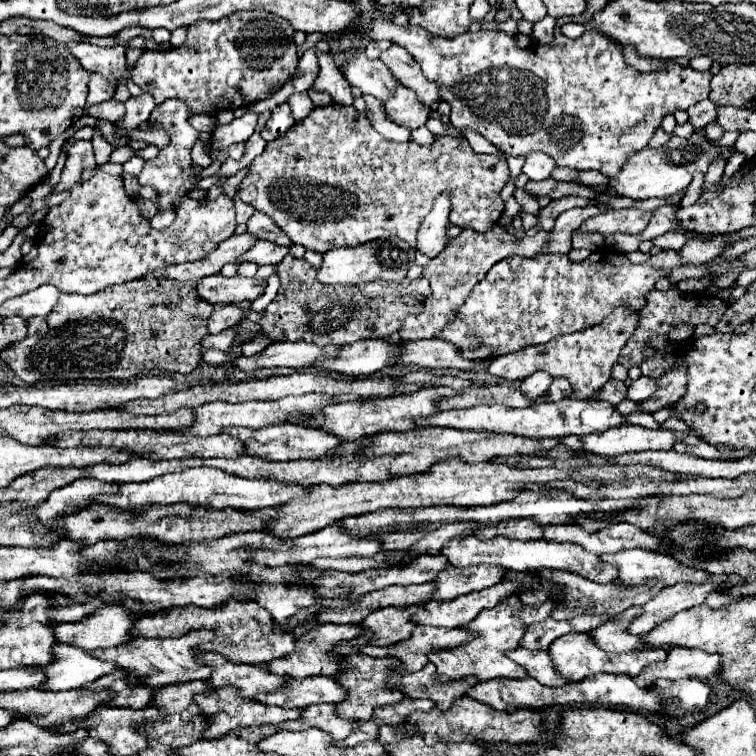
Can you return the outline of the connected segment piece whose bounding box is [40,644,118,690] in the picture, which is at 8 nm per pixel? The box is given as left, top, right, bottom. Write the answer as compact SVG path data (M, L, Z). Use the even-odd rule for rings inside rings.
M60 644L60 650L56 650L56 662L48 666L40 666L44 674L48 672L48 682L40 688L48 690L72 690L82 688L84 684L90 684L118 668L116 662L100 660L88 654L84 648L72 646L72 644Z

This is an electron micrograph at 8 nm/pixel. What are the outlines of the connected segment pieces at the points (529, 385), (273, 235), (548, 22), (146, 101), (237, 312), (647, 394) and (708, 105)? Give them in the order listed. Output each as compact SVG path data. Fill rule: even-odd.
M538 370L536 374L528 376L528 378L520 384L520 390L522 390L526 396L536 398L536 396L548 392L548 386L550 386L550 384L552 384L552 376L550 376L548 372L544 372L544 370Z
M254 212L248 220L248 232L256 234L260 240L268 240L280 246L292 246L292 240L284 234L284 230L278 228L278 224L264 212Z
M546 15L542 20L534 23L531 39L538 44L549 44L553 40L556 19Z
M142 92L136 98L128 98L124 102L124 106L126 106L126 114L124 114L124 118L120 122L116 122L116 126L122 126L122 128L138 128L142 122L148 120L150 112L156 108L156 102L154 102L152 94Z
M224 304L216 312L212 312L212 318L208 318L208 330L210 330L210 334L222 332L226 328L232 328L234 324L242 322L248 312L250 312L250 308L242 308L238 304Z
M642 375L628 387L627 398L634 402L641 402L652 397L656 391L656 381L653 378Z
M702 100L702 102L698 102L698 104L694 104L694 106L690 106L686 112L688 112L688 116L690 116L690 124L698 130L698 128L704 128L708 122L714 122L716 120L716 104L712 102L712 100Z

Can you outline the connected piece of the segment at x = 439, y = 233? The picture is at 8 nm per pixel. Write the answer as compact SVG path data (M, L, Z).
M440 192L434 198L430 214L424 218L424 222L418 230L416 248L420 252L424 252L426 256L430 256L430 258L440 254L450 242L450 236L446 234L448 224L450 224L448 222L448 212L450 212L450 196L448 196L448 192Z

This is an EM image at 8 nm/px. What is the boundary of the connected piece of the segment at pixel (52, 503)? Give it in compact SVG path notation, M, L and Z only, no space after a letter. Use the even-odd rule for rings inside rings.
M78 478L68 486L56 488L50 496L36 506L34 516L40 522L46 522L56 516L76 514L88 508L100 494L116 494L120 490L118 482L102 482L98 478Z

